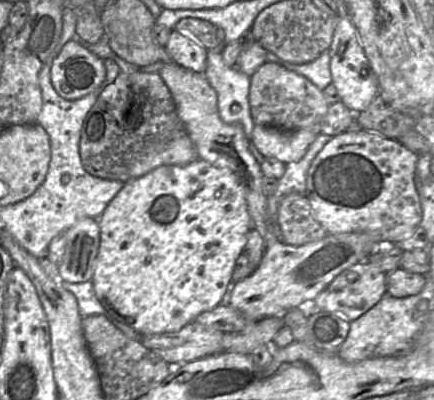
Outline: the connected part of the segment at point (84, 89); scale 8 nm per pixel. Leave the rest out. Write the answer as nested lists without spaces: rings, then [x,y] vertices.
[[[75,37],[66,42],[54,58],[50,80],[59,96],[81,99],[100,88],[106,77],[104,61],[88,51]]]

